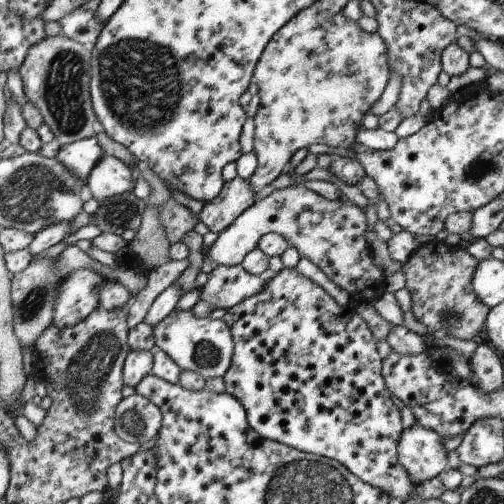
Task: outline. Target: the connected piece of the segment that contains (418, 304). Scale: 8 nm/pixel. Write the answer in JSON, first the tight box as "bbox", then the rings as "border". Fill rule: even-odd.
{"bbox":[403,240,490,340],"border":[[[432,240],[421,244],[403,264],[405,287],[412,297],[412,310],[418,322],[434,332],[446,330],[448,335],[464,340],[483,338],[490,307],[476,296],[472,277],[480,261],[459,246]]]}

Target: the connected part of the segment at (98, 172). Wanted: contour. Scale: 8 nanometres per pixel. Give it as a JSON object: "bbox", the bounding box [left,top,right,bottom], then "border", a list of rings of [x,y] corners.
{"bbox":[86,154,134,204],"border":[[[103,154],[90,171],[86,184],[100,204],[134,189],[130,171],[131,168],[115,156]]]}

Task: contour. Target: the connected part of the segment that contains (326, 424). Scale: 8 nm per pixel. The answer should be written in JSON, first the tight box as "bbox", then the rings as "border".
{"bbox":[221,267,447,502],"border":[[[284,267],[277,272],[276,276],[264,282],[265,285],[261,291],[236,303],[221,318],[231,328],[231,335],[235,341],[234,362],[223,376],[225,392],[234,395],[243,404],[243,407],[247,411],[247,419],[250,421],[250,426],[256,429],[256,432],[260,436],[267,439],[280,441],[282,444],[299,449],[303,453],[339,461],[347,469],[351,469],[356,476],[359,476],[360,480],[383,490],[391,498],[400,498],[403,502],[410,498],[421,498],[424,500],[426,498],[440,498],[447,489],[439,477],[434,477],[432,480],[426,481],[421,485],[415,485],[409,479],[404,467],[398,462],[397,446],[402,431],[405,429],[401,421],[401,410],[394,405],[391,392],[386,388],[381,371],[383,359],[378,353],[377,342],[366,321],[354,309],[349,310],[346,306],[339,306],[329,293],[326,293],[322,287],[308,277],[298,273],[296,268],[289,269],[288,267]]]}

